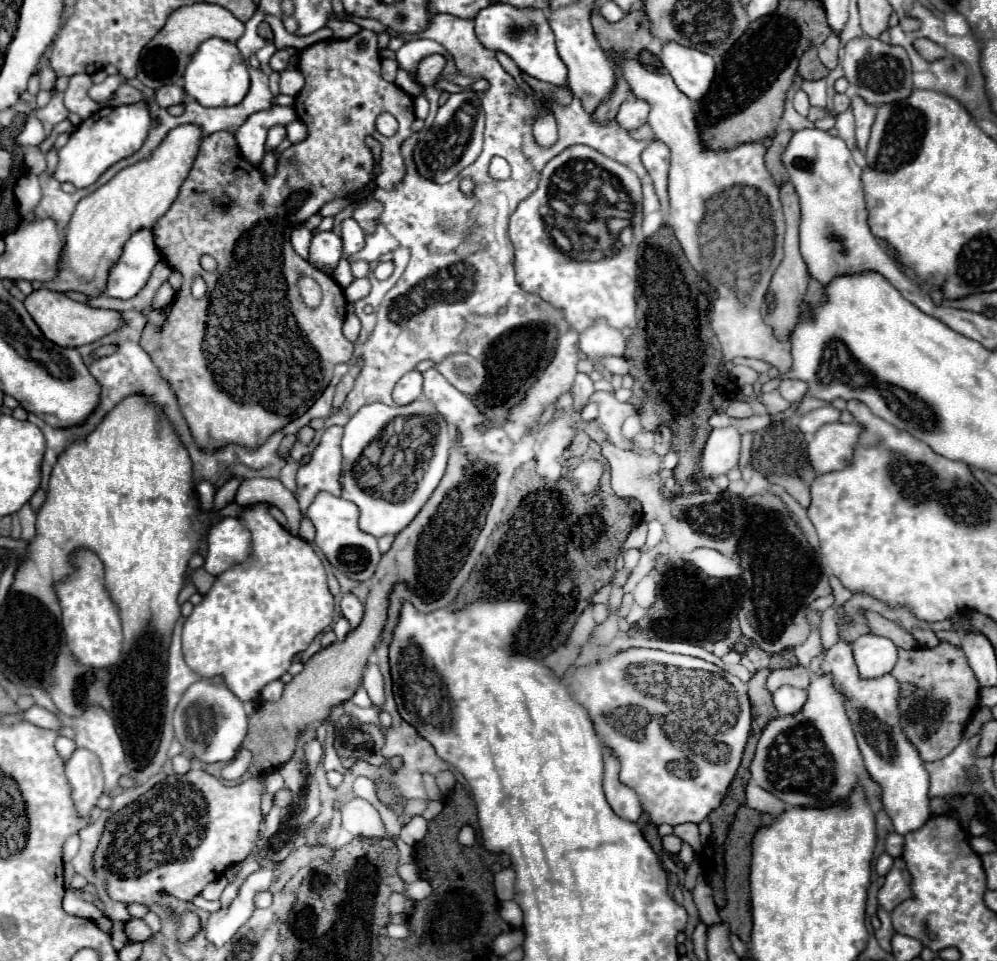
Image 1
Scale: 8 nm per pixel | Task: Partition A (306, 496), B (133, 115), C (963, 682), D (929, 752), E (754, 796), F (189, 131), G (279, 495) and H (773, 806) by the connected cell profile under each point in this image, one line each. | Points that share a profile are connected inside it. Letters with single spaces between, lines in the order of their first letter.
A
B
C D
E H
F
G

